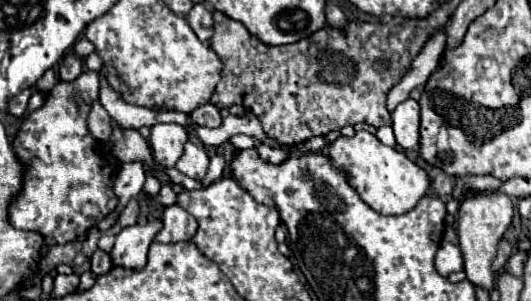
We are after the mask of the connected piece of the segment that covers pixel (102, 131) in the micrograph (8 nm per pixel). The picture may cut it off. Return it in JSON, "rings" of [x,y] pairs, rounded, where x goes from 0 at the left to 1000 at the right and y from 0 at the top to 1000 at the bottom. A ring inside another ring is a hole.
{"rings":[[[185,329],[173,342],[169,382],[166,382],[166,429],[169,429],[173,455],[192,475],[200,475],[207,455],[207,389]]]}

